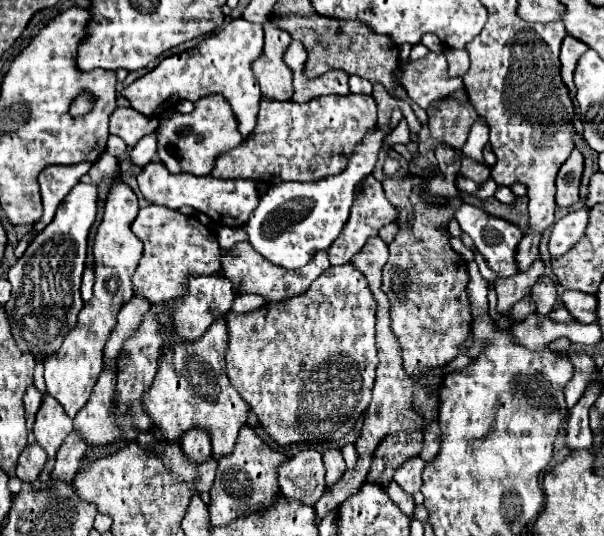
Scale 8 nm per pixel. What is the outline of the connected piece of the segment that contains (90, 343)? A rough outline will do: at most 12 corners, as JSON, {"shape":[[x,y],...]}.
{"shape":[[104,152],[80,178],[108,188],[94,238],[94,296],[44,360],[68,416],[90,398],[116,314],[132,298],[140,209]]}

